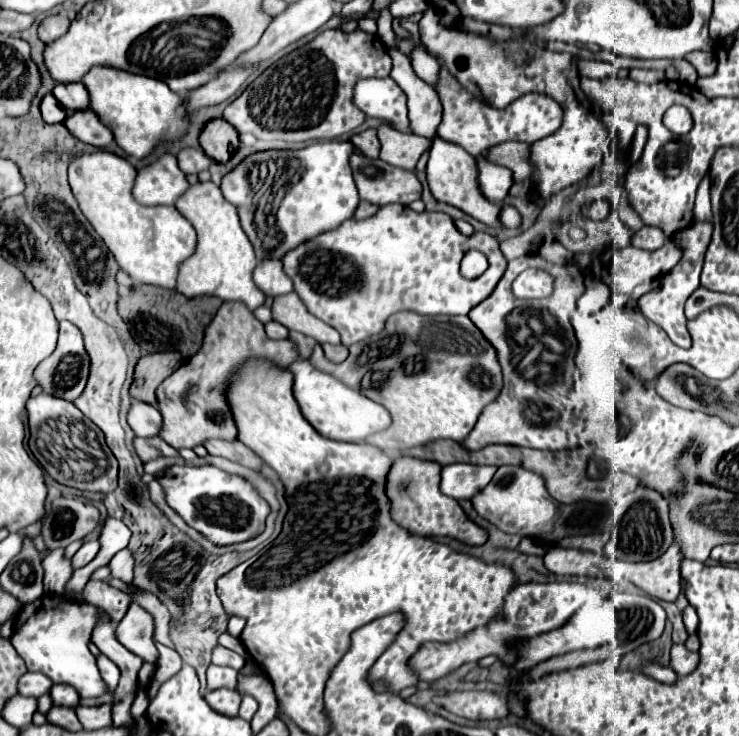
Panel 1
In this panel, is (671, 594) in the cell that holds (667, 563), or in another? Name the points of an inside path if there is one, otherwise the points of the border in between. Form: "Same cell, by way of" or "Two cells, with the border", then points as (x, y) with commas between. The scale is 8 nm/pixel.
Same cell, by way of (659, 578), (674, 589), (672, 594)

